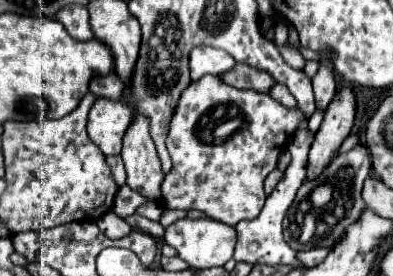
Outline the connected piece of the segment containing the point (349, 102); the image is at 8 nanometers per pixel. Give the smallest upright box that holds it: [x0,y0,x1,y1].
[307,87,355,179]

